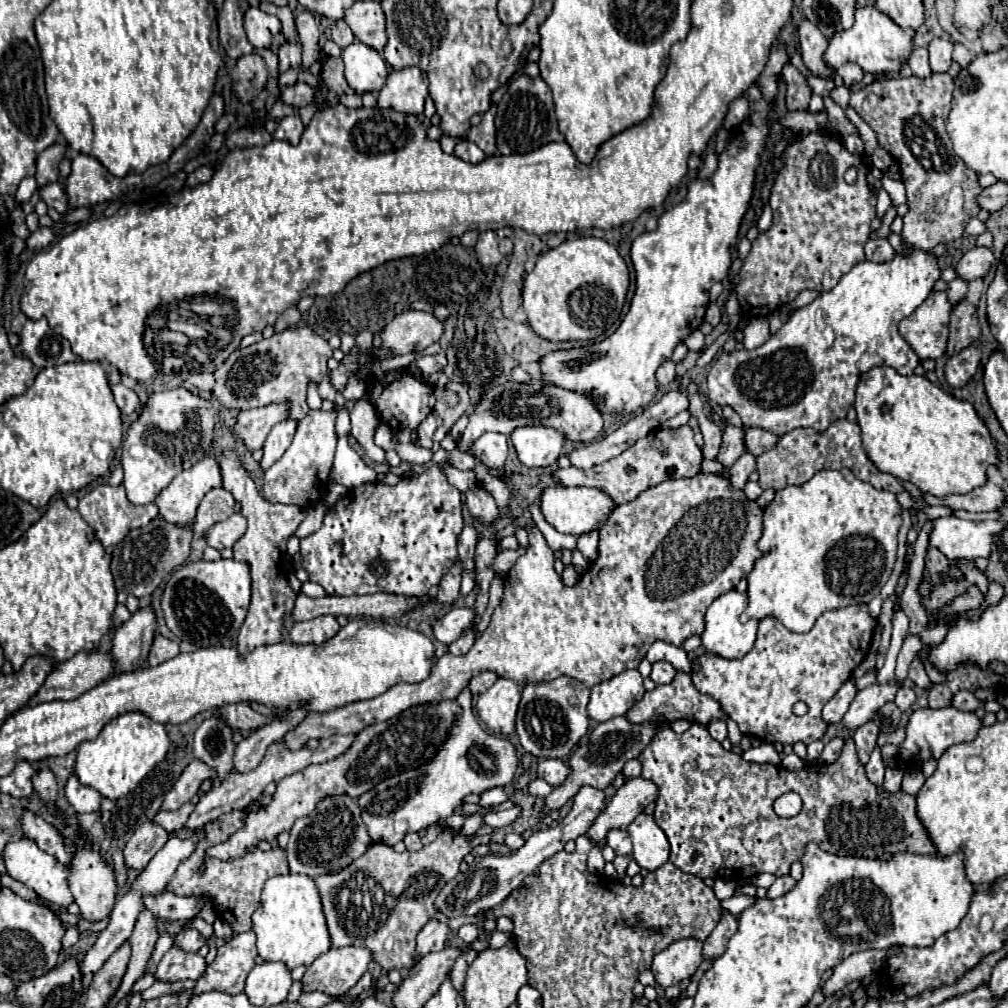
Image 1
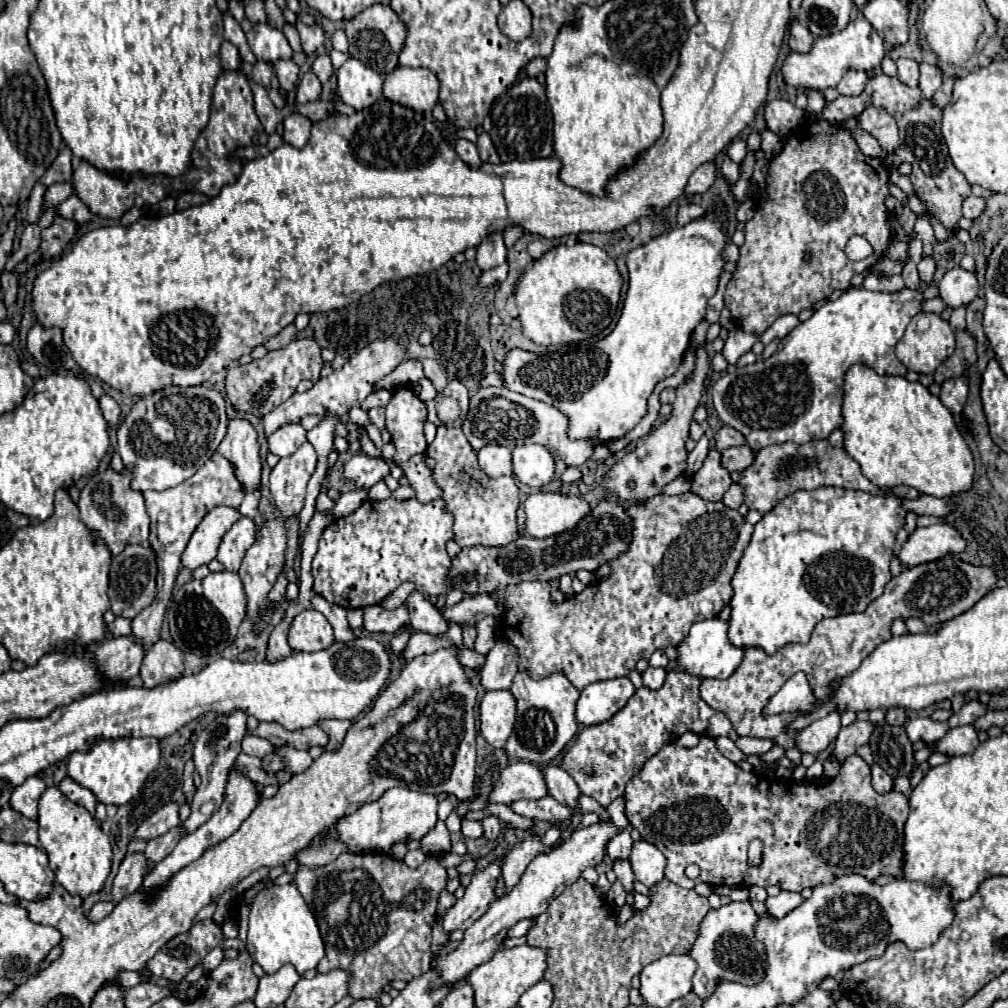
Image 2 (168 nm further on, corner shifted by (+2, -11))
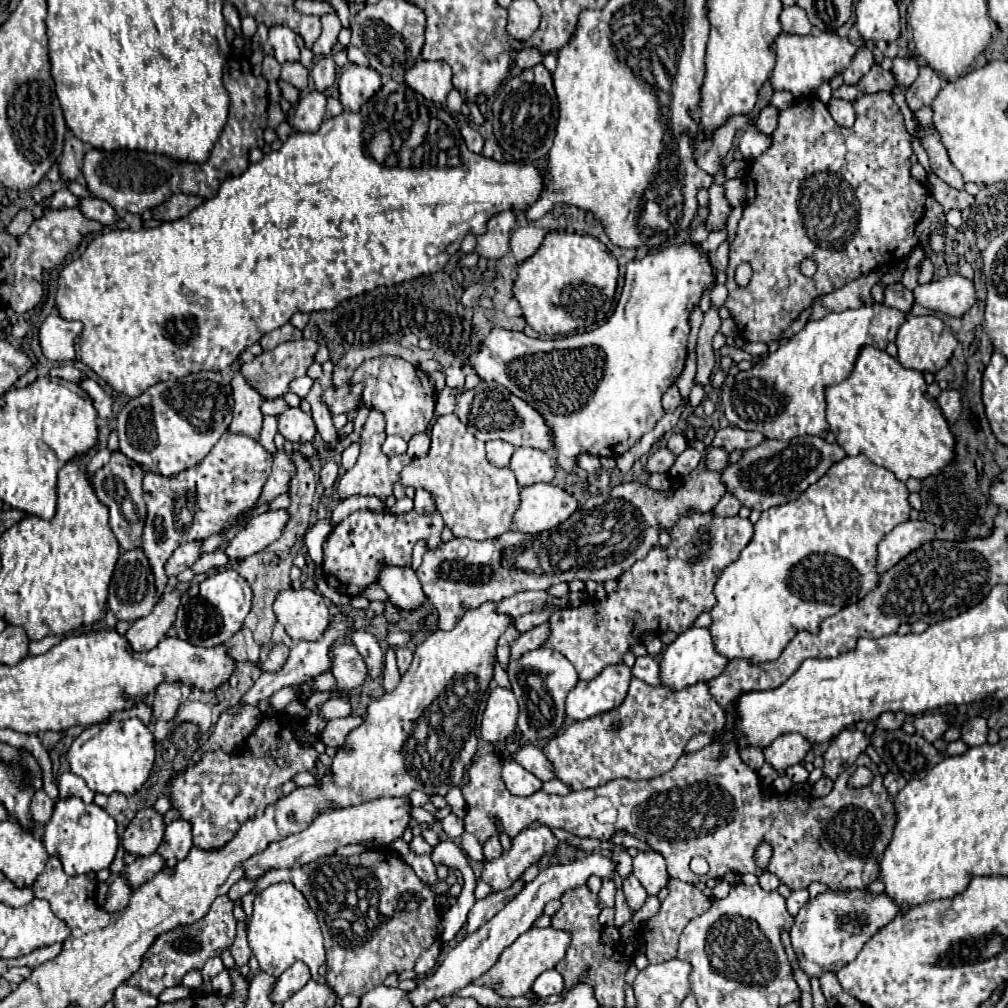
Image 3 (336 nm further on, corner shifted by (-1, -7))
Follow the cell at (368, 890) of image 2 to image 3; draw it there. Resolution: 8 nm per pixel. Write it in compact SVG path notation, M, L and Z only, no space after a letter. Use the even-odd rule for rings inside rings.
M368 849L354 857L320 857L318 861L298 869L274 869L256 879L252 893L258 895L268 885L280 881L290 881L298 891L302 891L312 911L318 915L326 941L326 985L336 993L336 999L350 993L362 997L370 989L382 985L386 975L414 969L420 953L438 939L440 913L434 897L436 893L446 893L448 885L444 881L438 881L436 887L424 885L416 877L414 869L390 849Z

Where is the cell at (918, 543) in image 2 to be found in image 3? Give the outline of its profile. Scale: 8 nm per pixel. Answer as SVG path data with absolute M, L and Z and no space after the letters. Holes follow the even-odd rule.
M906 521L896 525L890 533L886 533L880 541L878 557L876 557L876 571L884 573L894 567L902 557L910 551L918 549L922 543L934 539L934 525L928 521Z

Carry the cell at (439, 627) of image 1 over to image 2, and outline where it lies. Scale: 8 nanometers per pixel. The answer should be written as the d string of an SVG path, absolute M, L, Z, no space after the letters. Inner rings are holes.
M411 593L405 601L409 605L409 615L411 615L411 627L421 633L429 635L441 635L445 629L449 629L449 623L443 619L443 615L429 603L421 593Z

